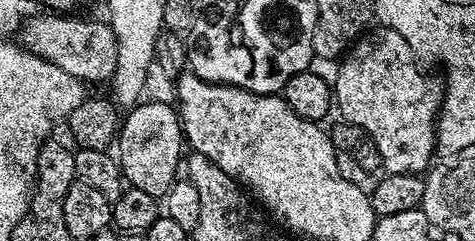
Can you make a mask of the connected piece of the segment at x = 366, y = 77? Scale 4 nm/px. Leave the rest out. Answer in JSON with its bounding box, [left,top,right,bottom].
[334,25,444,175]

